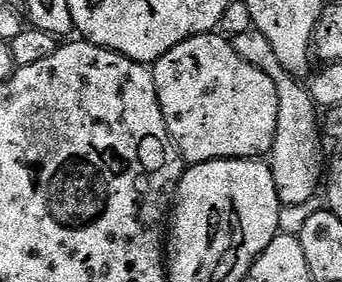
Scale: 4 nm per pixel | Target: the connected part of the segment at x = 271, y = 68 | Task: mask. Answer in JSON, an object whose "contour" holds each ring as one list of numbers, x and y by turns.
{"contour":[[249,30,231,39,236,54,264,72,277,88,276,140,270,153,269,167,273,172,277,198,283,207,302,206,319,193,326,167,325,143,322,135,320,110,312,100,309,89,297,83,298,80,287,72,268,38,259,30]]}

